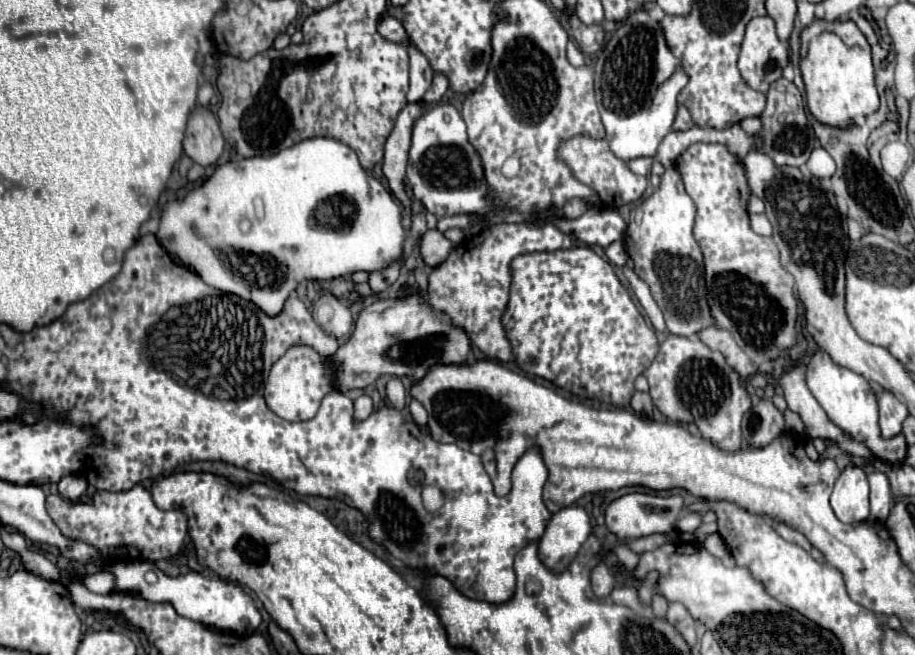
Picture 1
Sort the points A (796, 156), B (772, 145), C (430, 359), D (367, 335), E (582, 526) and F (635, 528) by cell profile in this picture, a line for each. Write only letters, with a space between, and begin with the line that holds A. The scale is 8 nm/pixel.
A B
C D
E
F

